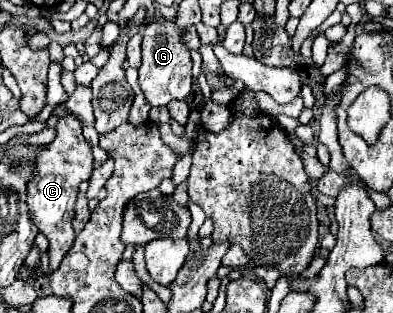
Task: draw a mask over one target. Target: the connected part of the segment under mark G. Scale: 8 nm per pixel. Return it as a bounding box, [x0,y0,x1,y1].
[139,16,191,108]

